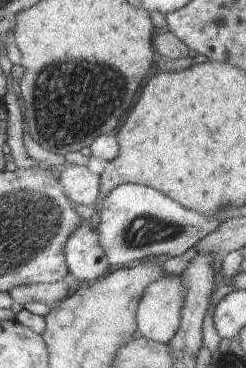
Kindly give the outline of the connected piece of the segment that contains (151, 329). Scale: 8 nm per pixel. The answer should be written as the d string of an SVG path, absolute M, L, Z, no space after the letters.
M167 274L147 287L143 292L142 301L139 302L137 329L140 334L155 342L170 344L172 338L177 334L181 324L181 315L187 288L183 286L183 276Z

